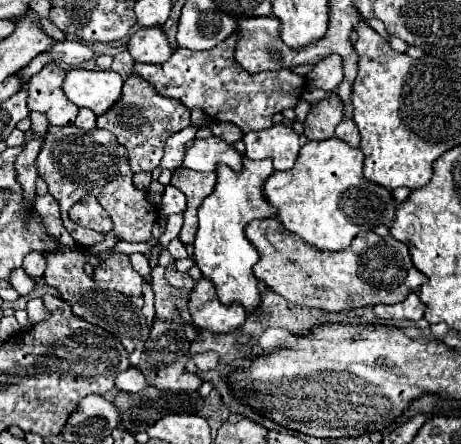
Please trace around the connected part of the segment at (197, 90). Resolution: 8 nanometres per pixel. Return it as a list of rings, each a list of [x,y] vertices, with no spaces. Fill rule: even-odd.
[[[236,30],[222,44],[214,46],[212,50],[194,52],[194,50],[178,48],[170,56],[170,60],[166,60],[164,64],[136,62],[132,68],[132,74],[140,76],[144,80],[150,80],[150,84],[162,96],[180,100],[188,110],[202,110],[206,116],[210,116],[216,122],[232,122],[244,134],[270,128],[272,116],[286,108],[294,108],[296,100],[300,100],[308,82],[304,76],[300,76],[288,68],[260,72],[260,74],[246,72],[234,60],[238,38],[240,38],[240,32]]]

